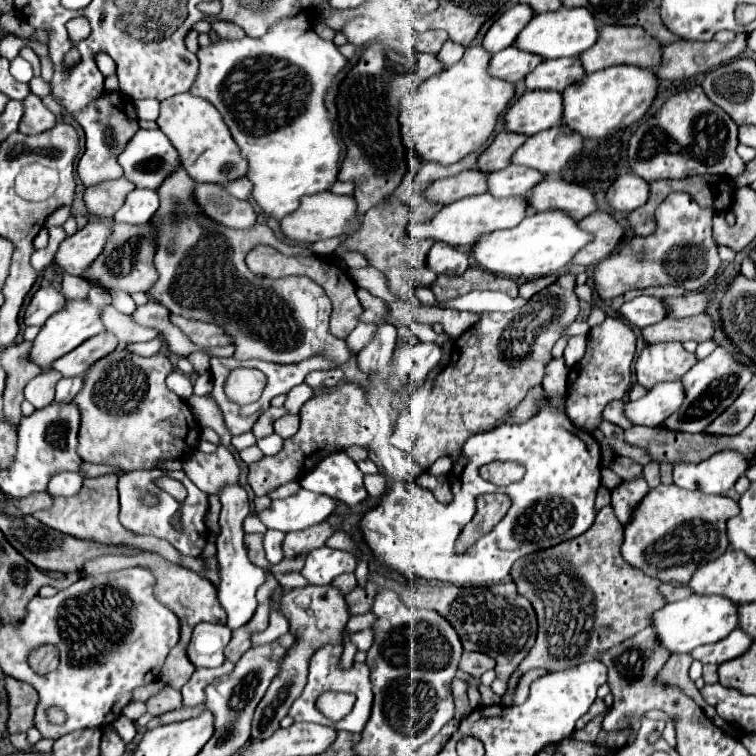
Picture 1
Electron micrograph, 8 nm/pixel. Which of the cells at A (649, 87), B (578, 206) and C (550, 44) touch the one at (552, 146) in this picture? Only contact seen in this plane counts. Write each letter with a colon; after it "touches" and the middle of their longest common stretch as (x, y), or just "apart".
A: touches (573, 131)
B: touches (551, 174)
C: apart

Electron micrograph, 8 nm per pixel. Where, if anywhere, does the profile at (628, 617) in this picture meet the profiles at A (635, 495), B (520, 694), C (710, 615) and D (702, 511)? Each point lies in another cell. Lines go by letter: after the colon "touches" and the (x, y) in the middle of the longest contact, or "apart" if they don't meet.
A: touches (616, 515)
B: touches (520, 678)
C: touches (655, 611)
D: touches (633, 565)

